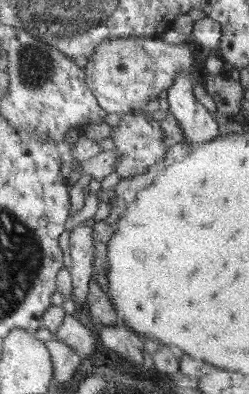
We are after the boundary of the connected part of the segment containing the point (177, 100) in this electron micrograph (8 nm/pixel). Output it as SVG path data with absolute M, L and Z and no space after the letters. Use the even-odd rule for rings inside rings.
M185 70L167 90L169 110L179 121L184 132L184 142L195 146L214 140L219 135L219 123L213 119L209 109L195 99L193 83L196 73Z

